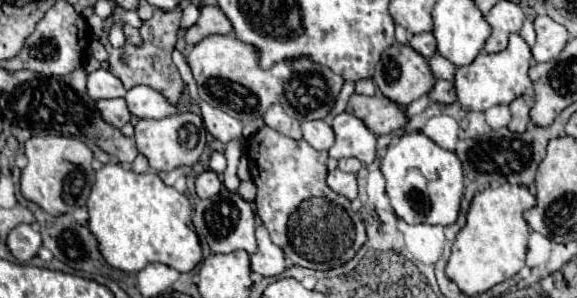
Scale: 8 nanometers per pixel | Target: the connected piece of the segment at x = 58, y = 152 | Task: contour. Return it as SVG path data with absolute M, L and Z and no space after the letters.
M33 136L25 142L25 156L29 164L21 170L21 194L41 206L45 212L59 216L85 206L95 172L91 168L93 152L75 136Z

